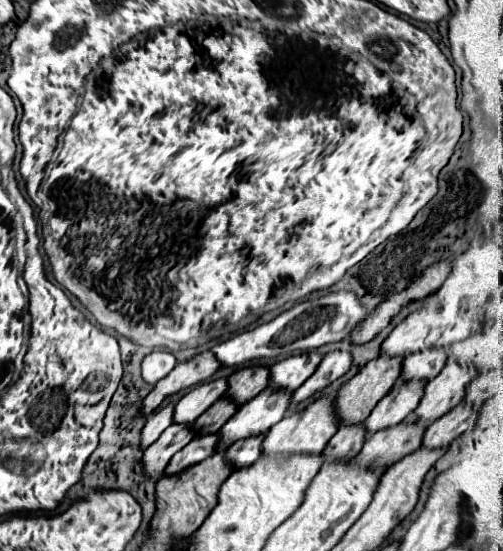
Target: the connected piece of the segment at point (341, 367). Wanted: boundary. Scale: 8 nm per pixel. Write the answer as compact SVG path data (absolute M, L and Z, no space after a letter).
M331 352L331 354L323 356L323 360L317 366L317 370L313 372L313 376L309 376L309 380L305 380L305 384L301 384L301 388L297 388L297 392L293 392L291 406L297 408L301 402L313 398L315 394L319 394L321 390L331 386L337 378L341 378L349 370L349 366L351 366L351 356L347 352Z

